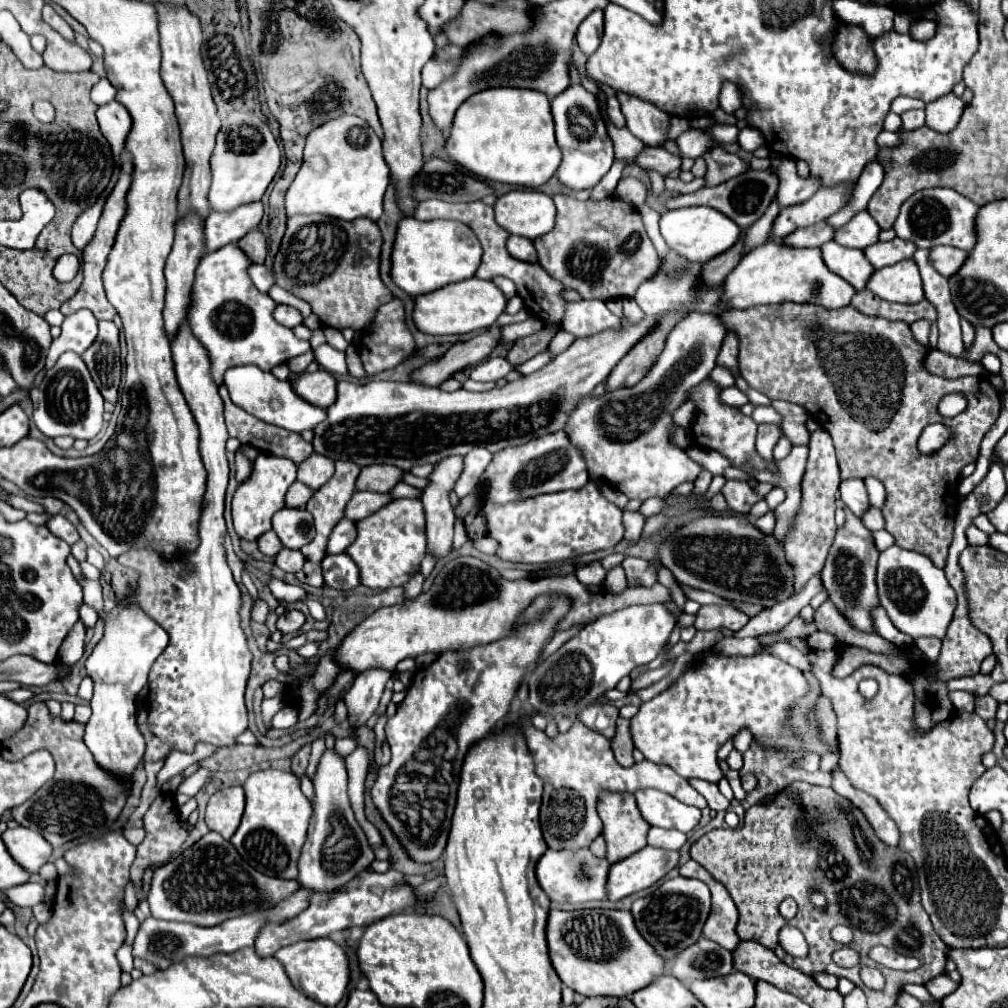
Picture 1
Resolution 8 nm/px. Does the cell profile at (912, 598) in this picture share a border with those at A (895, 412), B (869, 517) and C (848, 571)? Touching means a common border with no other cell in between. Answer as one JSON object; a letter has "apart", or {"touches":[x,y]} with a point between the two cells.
{"A":{"touches":[921,554]},"B":"apart","C":{"touches":[875,580]}}

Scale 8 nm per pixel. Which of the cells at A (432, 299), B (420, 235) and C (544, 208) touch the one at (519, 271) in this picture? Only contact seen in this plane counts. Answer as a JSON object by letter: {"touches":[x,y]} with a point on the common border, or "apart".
{"A":{"touches":[482,278]},"B":{"touches":[463,224]},"C":{"touches":[497,222]}}

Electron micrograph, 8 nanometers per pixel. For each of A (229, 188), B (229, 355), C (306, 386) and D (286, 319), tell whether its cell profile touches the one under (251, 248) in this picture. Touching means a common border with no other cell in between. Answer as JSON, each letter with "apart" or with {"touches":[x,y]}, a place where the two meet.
{"A":"apart","B":{"touches":[244,253]},"C":"apart","D":"apart"}

